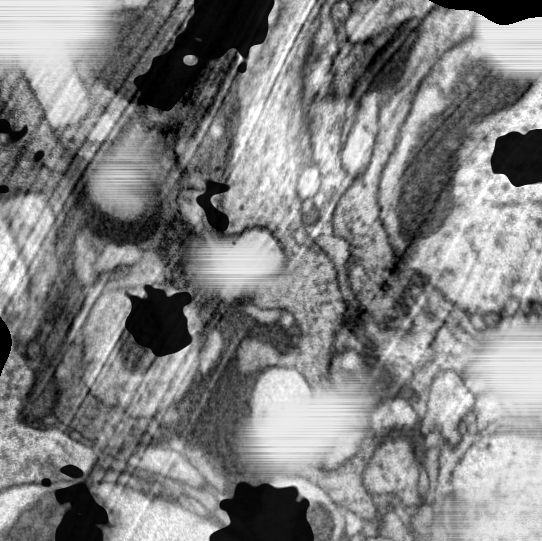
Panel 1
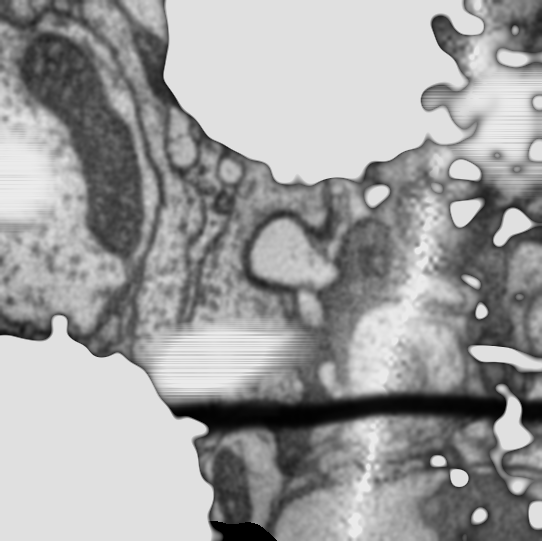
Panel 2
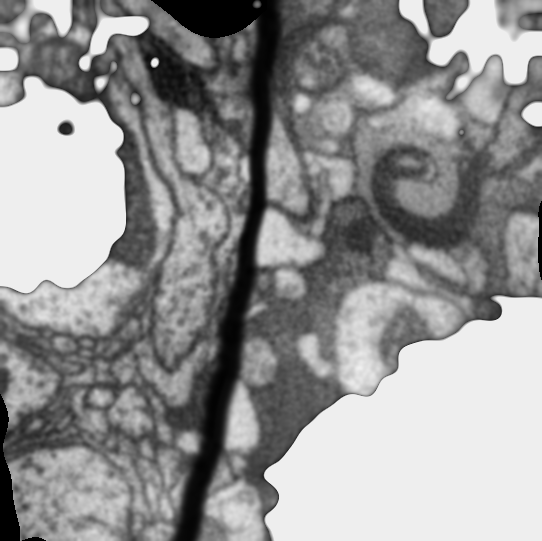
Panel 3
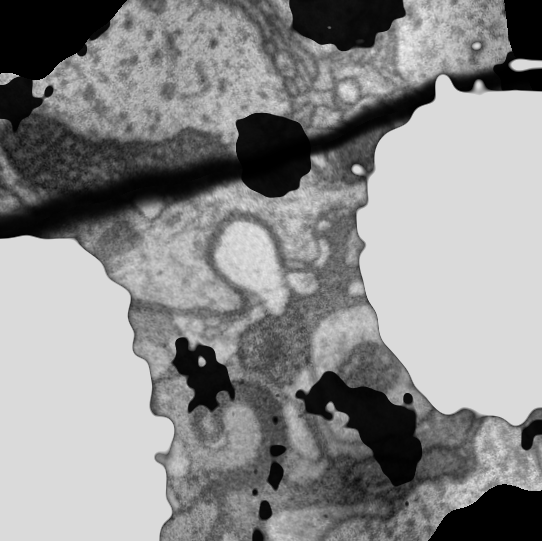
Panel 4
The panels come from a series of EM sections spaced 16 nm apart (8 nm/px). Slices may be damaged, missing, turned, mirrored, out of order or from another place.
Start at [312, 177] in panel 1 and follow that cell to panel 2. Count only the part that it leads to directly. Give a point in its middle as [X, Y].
[229, 170]

